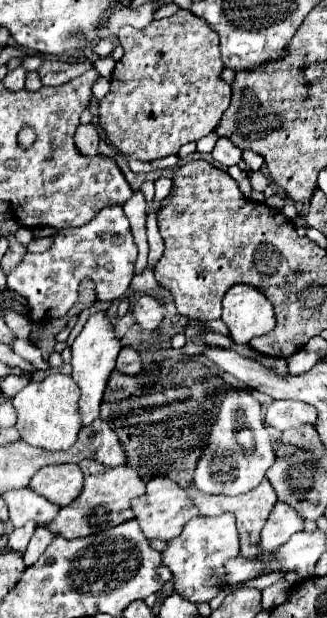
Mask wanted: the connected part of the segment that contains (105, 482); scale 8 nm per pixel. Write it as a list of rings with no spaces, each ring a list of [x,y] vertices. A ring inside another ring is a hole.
[[[83,459],[79,467],[85,473],[83,491],[69,505],[61,507],[57,517],[45,525],[49,531],[53,531],[55,535],[63,535],[65,539],[73,539],[73,537],[105,531],[117,523],[123,523],[135,517],[131,511],[131,499],[145,493],[145,481],[139,477],[139,473],[131,465],[109,467],[95,459]]]

